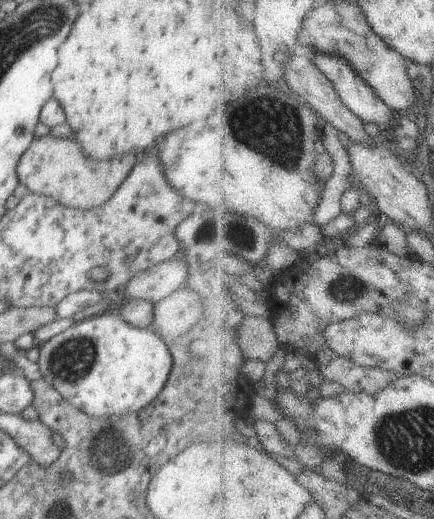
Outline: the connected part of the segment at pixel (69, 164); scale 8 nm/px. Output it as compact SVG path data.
M50 133L38 139L35 137L30 147L21 155L16 166L19 183L28 192L51 197L70 208L95 208L111 198L139 160L139 155L131 153L117 155L104 160L83 156L84 152L75 138L53 137Z

